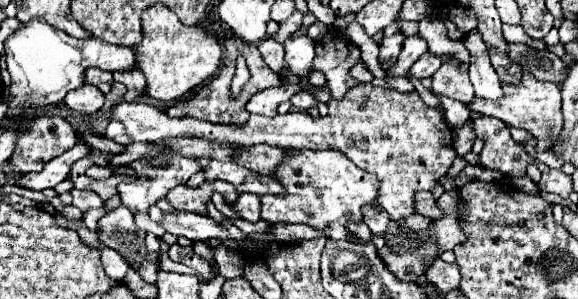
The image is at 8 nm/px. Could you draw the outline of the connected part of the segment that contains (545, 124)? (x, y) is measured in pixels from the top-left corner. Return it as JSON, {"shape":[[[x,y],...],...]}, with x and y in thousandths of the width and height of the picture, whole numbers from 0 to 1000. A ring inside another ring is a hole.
{"shape":[[[913,241],[903,247],[903,268],[896,281],[875,281],[869,274],[872,321],[865,334],[837,334],[837,328],[820,328],[810,361],[817,375],[837,381],[837,388],[858,388],[869,408],[875,408],[886,428],[903,428],[924,462],[924,495],[927,508],[945,508],[952,502],[952,462],[969,448],[972,435],[972,328],[969,328],[969,294],[955,274],[934,274],[924,254],[913,254]]]}

